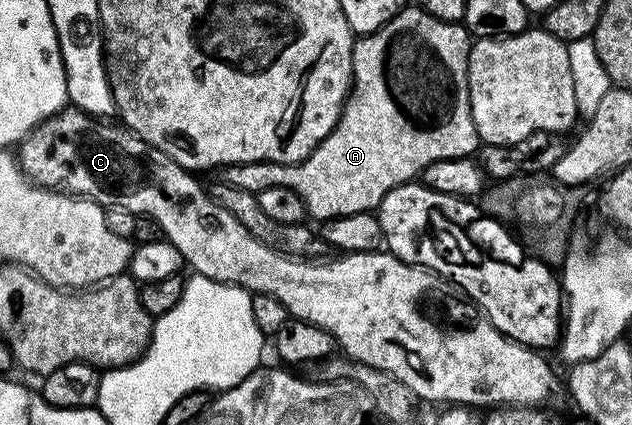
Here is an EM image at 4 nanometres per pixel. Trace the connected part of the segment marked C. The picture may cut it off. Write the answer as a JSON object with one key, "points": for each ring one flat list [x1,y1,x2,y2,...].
{"points":[[67,107,54,114,53,117,41,121,29,134,22,138,16,149,18,164,22,166,23,173,30,178,36,185,41,185,44,189,53,189,71,195,77,195,83,199,95,201,96,204,103,207,117,207,124,209,135,215,145,215,151,217,160,225,165,240,171,241,180,251,183,262,192,267,191,270,200,276,206,276,208,279,219,281,222,284,236,285,249,291,251,294,263,293,272,295,284,303,284,307,290,313,291,318,299,321,307,321,334,337,334,344,345,356,352,361,359,361,368,367,376,367,380,371,388,371,404,387,408,387,414,392,415,398,426,401,446,401,442,403,453,403,455,406,475,407,474,405,486,405,485,407,542,407,547,403,546,400,554,393,554,373,550,370,550,365,545,361,543,354,537,349,527,349,526,346,511,341,505,337,501,331,495,327,479,310,478,306,469,300,463,299,443,278,437,273,431,273,429,269,421,268,417,265,407,265,405,261,395,257,389,251,375,251,372,253,346,253,333,259,299,259,295,256,286,256,256,239,234,216,210,196,209,192,197,181,195,174,188,169,181,169,170,157,165,157,158,149,152,149,145,141,141,141,136,133,131,133,129,129,121,124,109,125,111,122,106,119,91,117,83,109]]}

